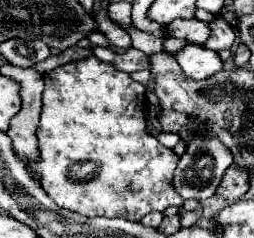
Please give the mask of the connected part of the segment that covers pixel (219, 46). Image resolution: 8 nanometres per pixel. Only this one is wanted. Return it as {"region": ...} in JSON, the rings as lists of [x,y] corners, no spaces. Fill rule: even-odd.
{"region":[[[217,16],[213,22],[211,22],[211,38],[205,42],[205,48],[211,48],[211,50],[223,50],[223,48],[231,48],[233,42],[235,42],[235,32],[231,30],[231,26],[221,18]]]}

